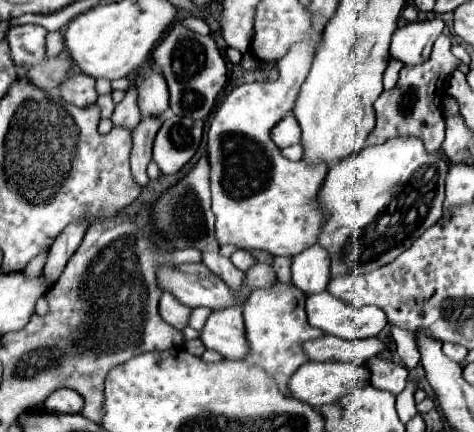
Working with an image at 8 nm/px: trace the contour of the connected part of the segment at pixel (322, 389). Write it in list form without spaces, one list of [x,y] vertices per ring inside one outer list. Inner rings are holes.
[[[305,362],[289,380],[289,388],[295,398],[319,408],[323,404],[341,402],[343,396],[355,394],[359,388],[369,386],[371,370],[367,366],[347,364],[347,362]]]

